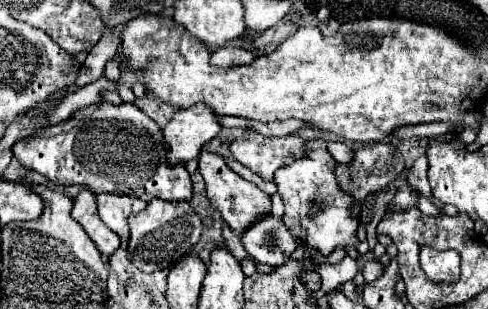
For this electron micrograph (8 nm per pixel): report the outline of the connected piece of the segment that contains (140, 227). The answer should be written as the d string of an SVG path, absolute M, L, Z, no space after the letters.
M153 199L141 213L131 215L129 229L131 235L129 235L127 253L131 263L143 273L165 271L177 265L185 257L185 253L199 241L203 231L199 215L191 209L187 201L169 203L163 199Z

